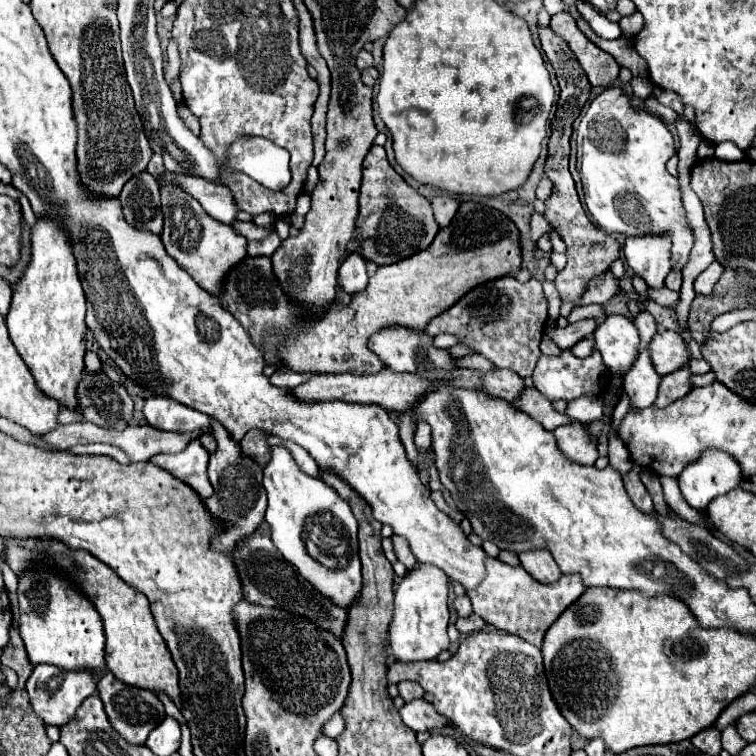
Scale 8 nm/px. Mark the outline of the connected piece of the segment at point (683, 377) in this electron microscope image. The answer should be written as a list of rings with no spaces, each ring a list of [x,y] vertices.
[[[682,368],[676,370],[674,374],[668,374],[662,378],[660,382],[660,390],[658,390],[658,398],[656,398],[656,406],[668,406],[670,402],[676,402],[678,398],[682,398],[686,392],[692,390],[692,372],[690,368]]]

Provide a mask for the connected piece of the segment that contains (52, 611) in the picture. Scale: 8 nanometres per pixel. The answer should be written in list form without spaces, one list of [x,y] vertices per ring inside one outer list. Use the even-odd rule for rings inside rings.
[[[28,570],[18,580],[18,598],[22,612],[20,636],[34,666],[52,664],[68,672],[88,670],[98,678],[104,674],[102,620],[94,606],[90,606],[90,602],[66,582],[66,578],[42,570]]]

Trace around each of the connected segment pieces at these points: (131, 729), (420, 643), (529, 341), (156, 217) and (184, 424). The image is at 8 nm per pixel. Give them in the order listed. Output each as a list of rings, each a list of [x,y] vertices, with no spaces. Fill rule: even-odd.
[[[106,672],[98,680],[98,696],[104,704],[104,710],[106,710],[106,716],[112,724],[112,728],[130,744],[144,744],[148,734],[154,730],[154,726],[158,726],[166,718],[164,706],[156,698],[154,692],[124,684],[118,678],[114,678],[114,674],[110,674],[110,672]]]
[[[420,564],[414,570],[410,570],[404,580],[400,582],[396,594],[394,594],[394,616],[388,626],[388,646],[392,650],[392,656],[396,662],[418,662],[418,660],[436,660],[440,652],[448,650],[448,576],[430,564]]]
[[[514,276],[488,280],[466,292],[454,306],[438,314],[426,324],[430,336],[448,332],[458,336],[460,344],[482,354],[496,368],[510,368],[522,378],[532,376],[536,360],[540,358],[540,338],[548,320],[548,300],[542,292],[542,282],[530,278],[526,284]]]
[[[148,172],[132,176],[124,184],[118,200],[122,204],[124,218],[130,226],[136,226],[138,230],[148,230],[154,234],[162,232],[158,184]]]
[[[146,398],[142,414],[152,428],[160,430],[190,434],[212,428],[210,416],[198,414],[198,410],[190,410],[188,406],[178,406],[178,402],[170,402],[170,398]]]

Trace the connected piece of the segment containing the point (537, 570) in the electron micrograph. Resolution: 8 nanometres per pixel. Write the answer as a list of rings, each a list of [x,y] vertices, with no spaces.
[[[542,548],[542,550],[528,550],[528,552],[522,552],[518,554],[520,558],[520,564],[526,568],[526,572],[536,578],[538,582],[556,582],[560,578],[560,570],[558,570],[558,564],[554,562],[552,554]]]

